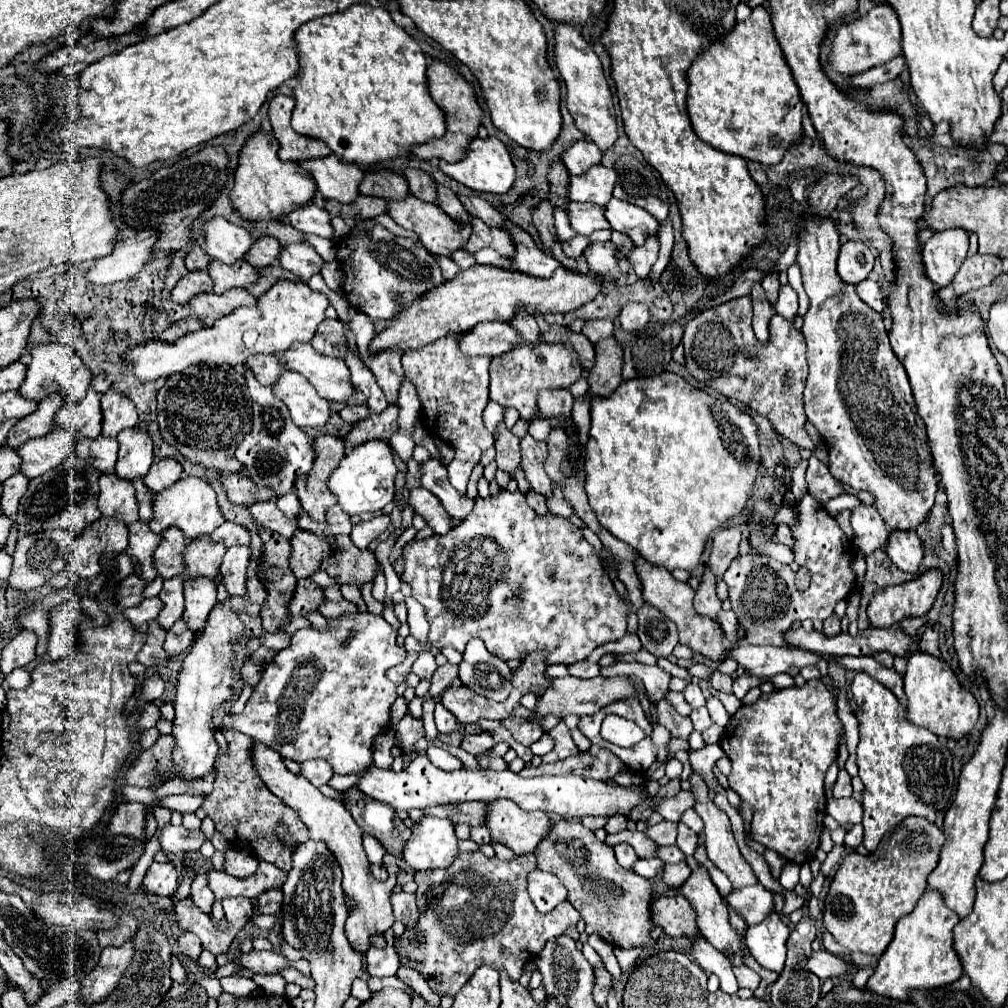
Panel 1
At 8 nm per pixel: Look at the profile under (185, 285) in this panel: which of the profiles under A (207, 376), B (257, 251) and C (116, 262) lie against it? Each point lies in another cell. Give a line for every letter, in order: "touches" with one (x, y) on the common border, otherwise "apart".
A: apart
B: apart
C: apart

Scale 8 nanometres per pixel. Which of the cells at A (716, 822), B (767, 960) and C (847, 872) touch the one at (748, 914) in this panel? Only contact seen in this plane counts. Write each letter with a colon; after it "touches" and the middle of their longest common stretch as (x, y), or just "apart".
A: touches (745, 886)
B: touches (762, 919)
C: apart

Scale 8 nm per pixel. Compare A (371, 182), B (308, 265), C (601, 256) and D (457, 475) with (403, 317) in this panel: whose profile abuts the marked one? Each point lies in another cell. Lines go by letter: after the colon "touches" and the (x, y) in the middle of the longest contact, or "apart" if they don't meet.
A: apart
B: apart
C: touches (597, 274)
D: touches (432, 341)

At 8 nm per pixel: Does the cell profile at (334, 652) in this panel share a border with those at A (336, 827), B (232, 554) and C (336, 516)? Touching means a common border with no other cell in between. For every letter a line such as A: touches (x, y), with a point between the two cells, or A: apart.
A: touches (270, 748)
B: apart
C: apart

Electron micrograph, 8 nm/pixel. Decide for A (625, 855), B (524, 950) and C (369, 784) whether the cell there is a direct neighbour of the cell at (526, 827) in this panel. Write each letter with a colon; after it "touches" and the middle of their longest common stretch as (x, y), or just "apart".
A: apart
B: touches (525, 854)
C: touches (521, 806)

